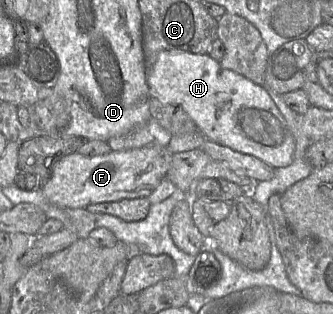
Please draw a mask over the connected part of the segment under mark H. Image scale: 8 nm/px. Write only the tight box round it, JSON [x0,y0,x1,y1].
[147,51,295,168]

